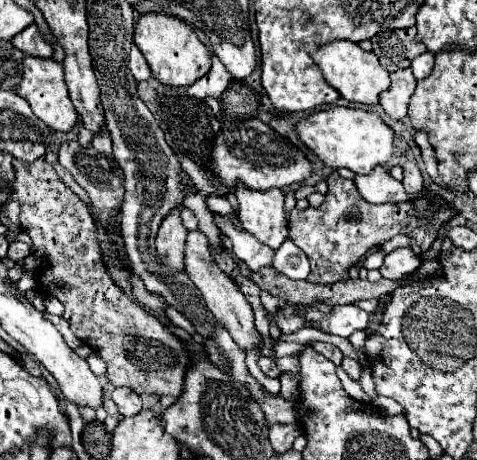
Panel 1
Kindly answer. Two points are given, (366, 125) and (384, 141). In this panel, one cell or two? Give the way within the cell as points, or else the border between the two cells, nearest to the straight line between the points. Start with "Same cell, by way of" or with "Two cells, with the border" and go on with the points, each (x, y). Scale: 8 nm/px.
Same cell, by way of (377, 133)

